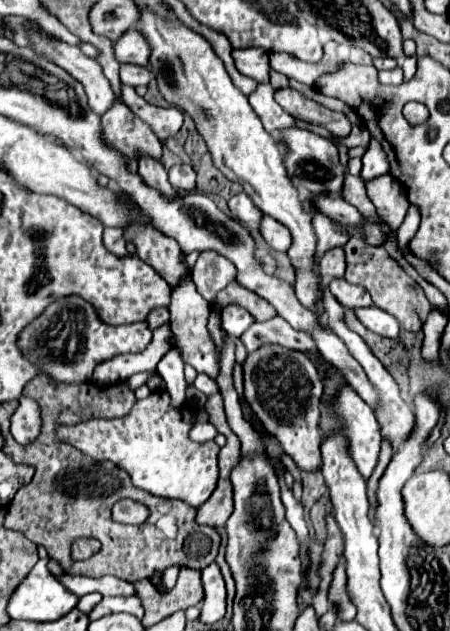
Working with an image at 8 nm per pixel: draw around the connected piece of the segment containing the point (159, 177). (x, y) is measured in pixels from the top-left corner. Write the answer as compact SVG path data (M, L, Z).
M142 157L138 165L138 173L142 173L142 181L146 181L146 185L154 185L154 189L158 189L160 193L176 193L168 183L168 175L162 163L150 157Z

